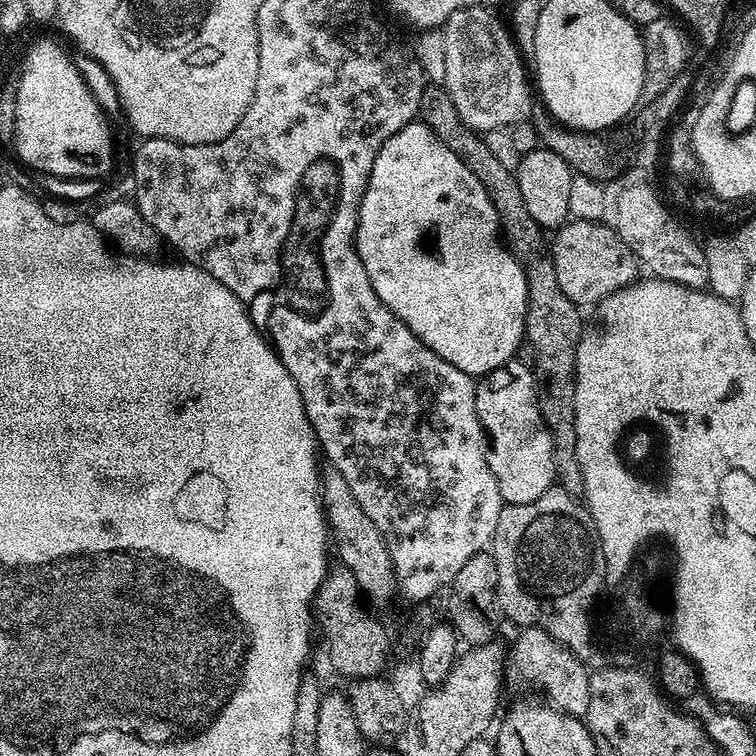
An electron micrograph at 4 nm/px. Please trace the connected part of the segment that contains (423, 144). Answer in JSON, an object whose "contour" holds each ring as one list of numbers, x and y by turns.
{"contour":[[422,122,407,124,380,148,380,153,374,158,372,173,368,179,368,185,360,203,360,213,356,219,356,249,358,258,374,286,374,294,378,294,378,298,382,298,384,305,395,316,402,318,402,322,406,322,406,326,410,326,410,330,414,330,416,337,426,342,426,346,430,346,430,350,434,350,438,358,446,358,450,366,458,366,458,370,474,378,482,378,487,372,494,371,495,368,507,364,515,357,520,342,525,339,524,319,528,309,528,287,524,267,508,251,507,243,502,239,498,210,490,194,486,194,486,186,478,182,478,178,466,166,466,162,462,162,462,158,458,158,458,154,454,154,454,150,450,150,446,142,439,140,434,130,430,130,430,126]]}

